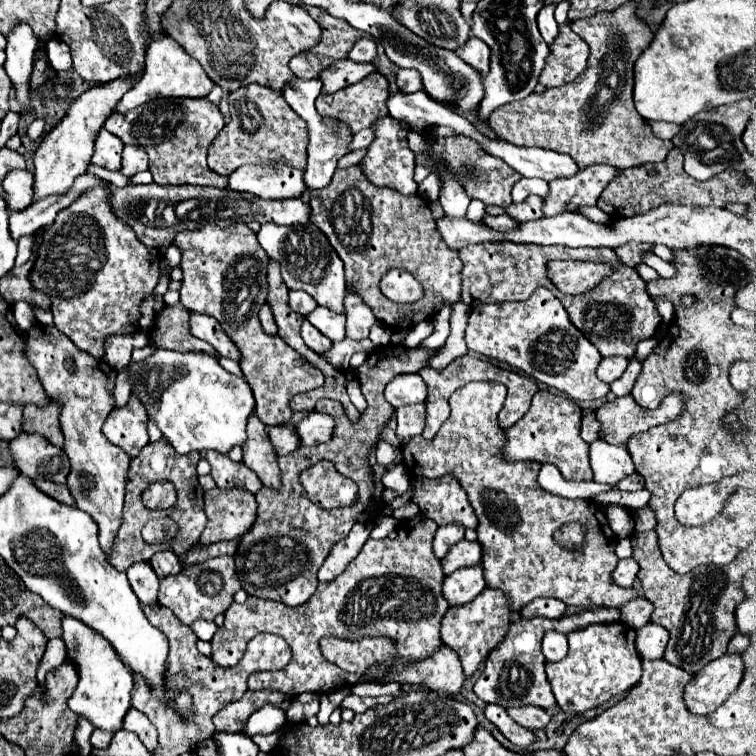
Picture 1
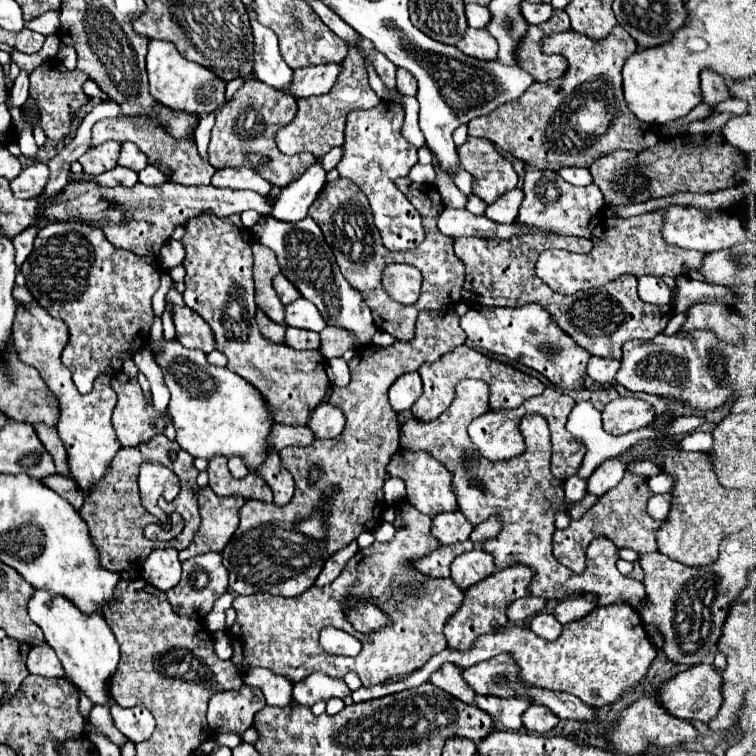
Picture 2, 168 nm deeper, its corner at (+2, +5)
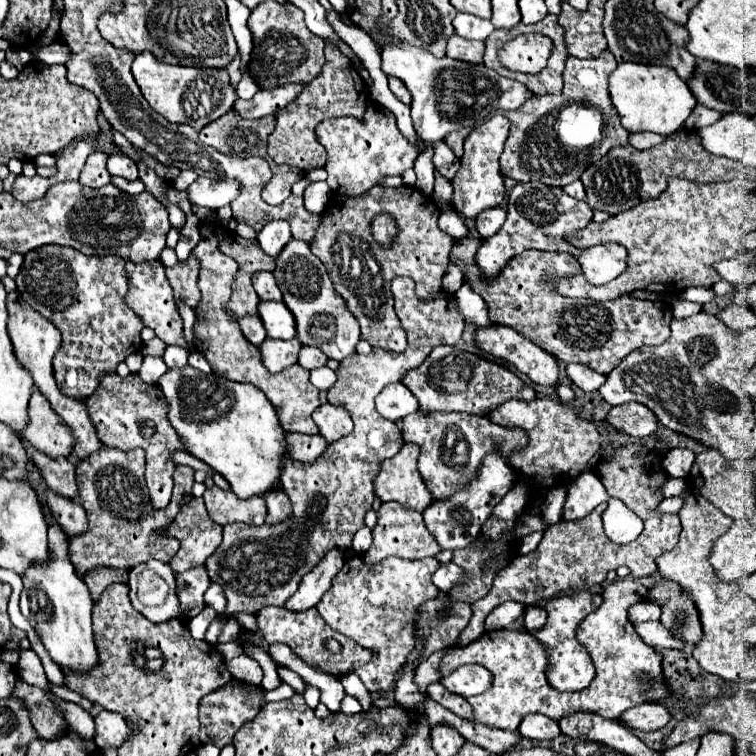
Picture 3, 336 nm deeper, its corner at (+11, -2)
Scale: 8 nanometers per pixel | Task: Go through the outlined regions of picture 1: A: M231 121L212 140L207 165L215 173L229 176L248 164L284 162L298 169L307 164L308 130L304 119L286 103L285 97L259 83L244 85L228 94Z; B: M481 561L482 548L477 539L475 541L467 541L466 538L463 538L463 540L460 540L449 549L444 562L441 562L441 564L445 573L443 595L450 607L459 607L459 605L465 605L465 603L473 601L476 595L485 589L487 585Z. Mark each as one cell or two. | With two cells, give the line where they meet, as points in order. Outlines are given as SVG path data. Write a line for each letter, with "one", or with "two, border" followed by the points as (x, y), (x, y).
A: one
B: two, border (480, 564), (465, 566), (445, 575)

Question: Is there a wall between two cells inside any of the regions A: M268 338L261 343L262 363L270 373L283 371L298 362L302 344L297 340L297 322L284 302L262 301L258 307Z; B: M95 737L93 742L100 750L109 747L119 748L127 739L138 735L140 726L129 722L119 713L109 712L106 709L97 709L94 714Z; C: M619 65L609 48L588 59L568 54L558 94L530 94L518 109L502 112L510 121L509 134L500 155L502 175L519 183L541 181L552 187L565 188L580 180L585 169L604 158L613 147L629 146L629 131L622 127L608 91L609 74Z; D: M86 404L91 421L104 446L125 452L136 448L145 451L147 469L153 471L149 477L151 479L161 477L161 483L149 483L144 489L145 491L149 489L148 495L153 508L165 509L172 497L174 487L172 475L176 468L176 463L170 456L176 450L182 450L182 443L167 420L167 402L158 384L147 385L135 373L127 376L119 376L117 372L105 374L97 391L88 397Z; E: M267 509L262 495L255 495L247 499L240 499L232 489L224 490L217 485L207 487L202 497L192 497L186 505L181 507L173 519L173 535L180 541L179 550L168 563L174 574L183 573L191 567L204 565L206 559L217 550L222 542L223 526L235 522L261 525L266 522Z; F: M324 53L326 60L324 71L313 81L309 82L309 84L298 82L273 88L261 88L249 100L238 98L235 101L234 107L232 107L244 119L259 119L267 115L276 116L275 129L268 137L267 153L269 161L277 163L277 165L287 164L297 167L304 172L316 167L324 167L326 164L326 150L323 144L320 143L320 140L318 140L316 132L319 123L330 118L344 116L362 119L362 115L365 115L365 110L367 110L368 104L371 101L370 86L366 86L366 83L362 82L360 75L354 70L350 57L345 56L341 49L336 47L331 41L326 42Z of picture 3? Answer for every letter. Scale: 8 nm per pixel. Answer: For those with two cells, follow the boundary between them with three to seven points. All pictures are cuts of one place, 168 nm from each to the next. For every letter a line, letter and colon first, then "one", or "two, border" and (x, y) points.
A: two, border (268, 338), (282, 339), (296, 338)
B: one
C: one
D: one
E: two, border (202, 497), (208, 514), (222, 526)
F: two, border (306, 84), (305, 88), (276, 115)

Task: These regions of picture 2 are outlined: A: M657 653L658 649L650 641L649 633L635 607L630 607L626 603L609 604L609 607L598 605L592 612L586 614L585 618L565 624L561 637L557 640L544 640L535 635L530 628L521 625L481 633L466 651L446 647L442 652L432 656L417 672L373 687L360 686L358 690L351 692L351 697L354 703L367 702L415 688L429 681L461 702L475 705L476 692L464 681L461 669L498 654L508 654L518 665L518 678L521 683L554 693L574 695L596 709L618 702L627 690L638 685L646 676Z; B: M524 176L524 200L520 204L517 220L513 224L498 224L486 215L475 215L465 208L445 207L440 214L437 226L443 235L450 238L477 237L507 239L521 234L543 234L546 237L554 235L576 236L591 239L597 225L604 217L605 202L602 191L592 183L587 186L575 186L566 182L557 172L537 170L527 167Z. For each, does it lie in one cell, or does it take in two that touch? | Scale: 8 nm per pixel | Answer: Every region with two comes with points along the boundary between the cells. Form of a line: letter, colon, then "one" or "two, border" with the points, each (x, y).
A: two, border (461, 668), (453, 663), (444, 663), (430, 675), (429, 680)
B: two, border (515, 224), (551, 230), (555, 234)

